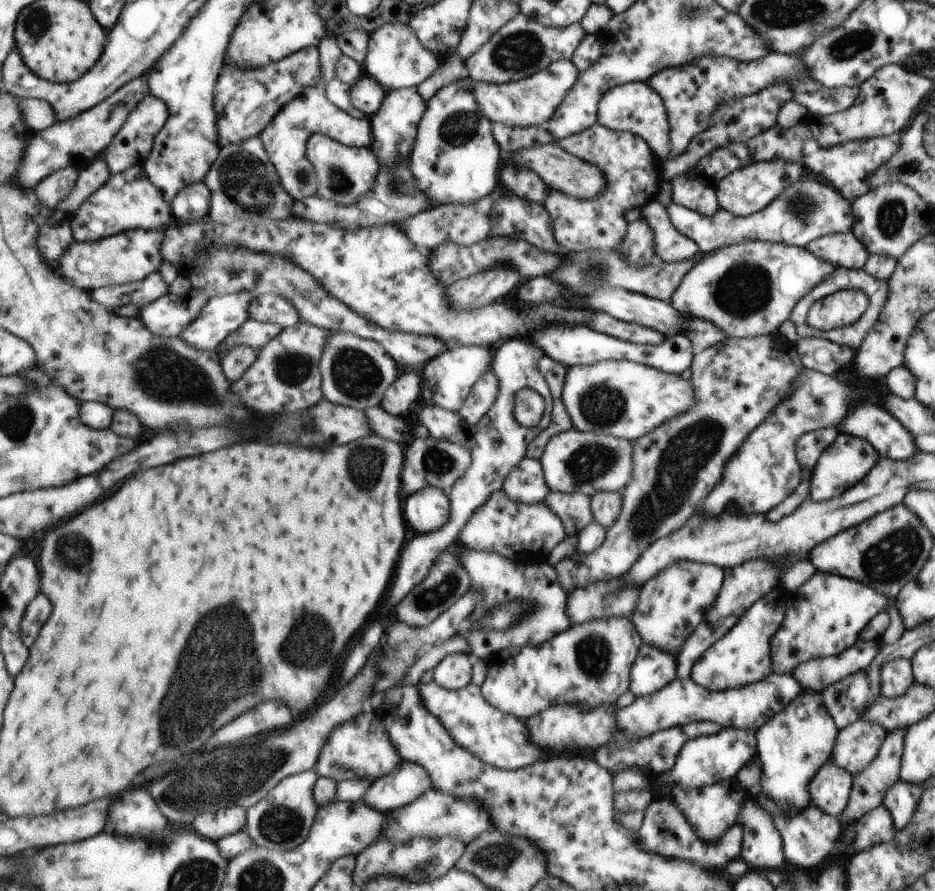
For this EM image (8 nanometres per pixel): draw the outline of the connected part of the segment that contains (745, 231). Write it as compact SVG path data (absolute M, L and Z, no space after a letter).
M807 174L807 178L801 178L792 185L785 187L765 208L753 214L738 217L726 210L718 208L711 216L705 216L691 209L685 208L675 203L668 204L666 208L667 216L670 217L671 224L687 238L693 239L699 247L699 252L706 253L717 251L720 248L731 246L745 241L765 241L768 243L781 243L806 248L807 243L833 233L846 233L854 224L854 215L848 202L832 185L819 184L819 178Z

